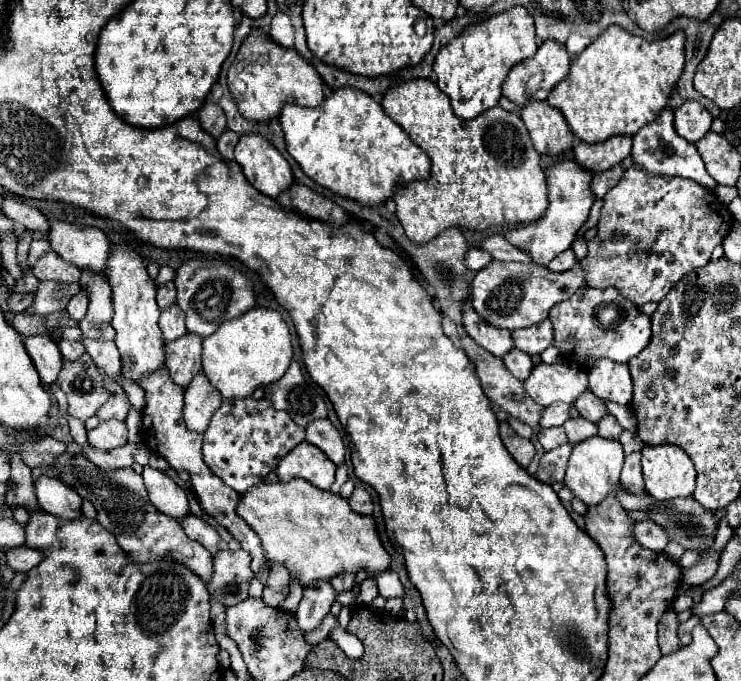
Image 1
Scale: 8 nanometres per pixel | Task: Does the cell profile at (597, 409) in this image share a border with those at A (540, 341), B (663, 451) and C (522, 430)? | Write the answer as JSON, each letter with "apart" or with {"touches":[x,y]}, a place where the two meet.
{"A":"apart","B":"apart","C":"apart"}

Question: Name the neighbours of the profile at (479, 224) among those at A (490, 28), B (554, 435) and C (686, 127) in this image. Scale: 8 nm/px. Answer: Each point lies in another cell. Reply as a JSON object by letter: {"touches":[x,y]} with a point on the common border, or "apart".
{"A":{"touches":[453,110]},"B":"apart","C":"apart"}

